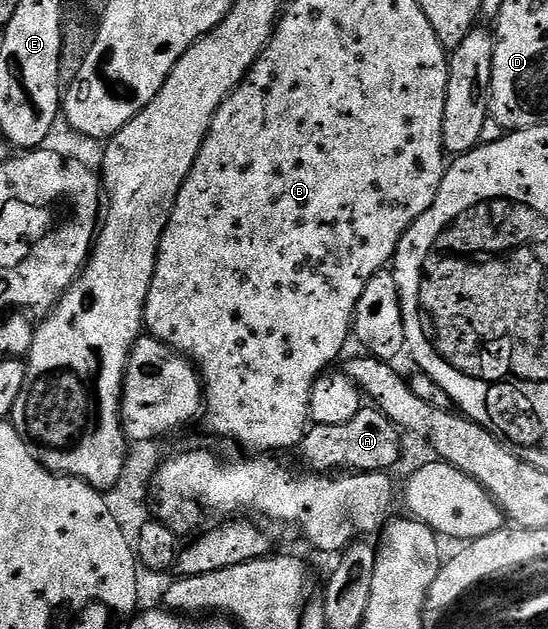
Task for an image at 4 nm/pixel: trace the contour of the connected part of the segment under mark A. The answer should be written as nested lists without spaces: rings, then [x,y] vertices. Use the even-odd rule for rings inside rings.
[[[362,408],[359,416],[347,420],[347,424],[310,425],[301,440],[299,453],[306,462],[308,469],[313,472],[360,472],[363,474],[376,474],[378,472],[392,471],[392,466],[401,458],[402,431],[397,425],[379,409]]]

